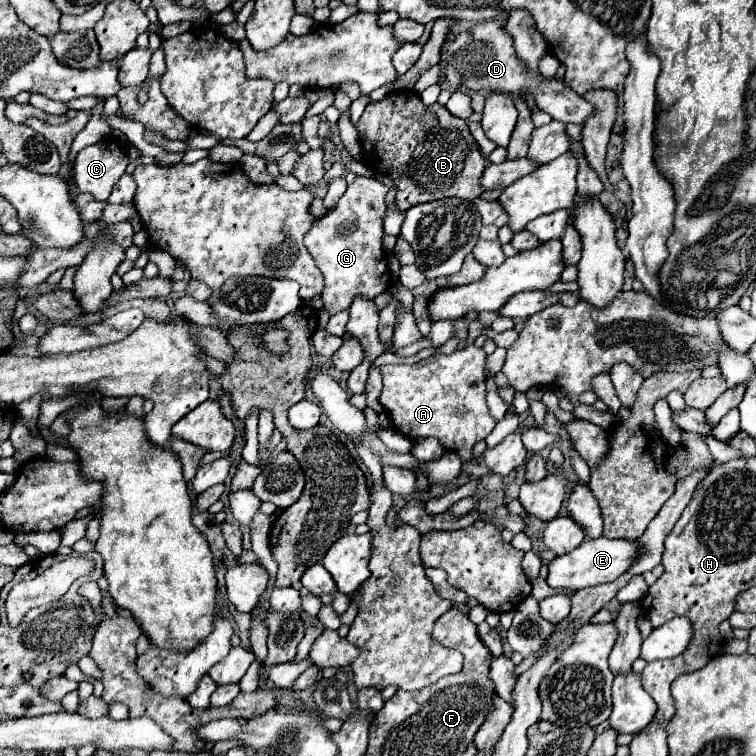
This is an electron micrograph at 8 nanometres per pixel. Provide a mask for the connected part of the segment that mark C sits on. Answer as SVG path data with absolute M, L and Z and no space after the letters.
M103 138L97 144L85 146L73 168L73 182L79 192L89 192L97 200L107 200L117 180L129 164L125 146L115 138Z

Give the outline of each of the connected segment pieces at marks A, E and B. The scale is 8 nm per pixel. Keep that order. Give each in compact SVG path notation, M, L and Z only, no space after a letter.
M467 344L467 348L455 350L451 354L443 354L437 350L433 354L433 362L425 366L383 366L383 392L379 402L389 412L393 428L411 442L433 436L441 442L443 450L457 452L463 464L471 462L475 458L475 442L485 440L497 424L497 420L489 414L485 402L485 356L487 354L483 352L483 348Z
M605 536L595 538L595 540L593 538L585 538L585 542L579 548L575 548L569 554L557 556L549 564L547 584L551 588L581 590L581 588L589 588L589 586L603 584L603 582L613 582L621 574L625 574L625 570L629 570L629 566L633 562L637 562L639 552L641 552L639 540L609 540Z
M393 92L381 102L369 102L355 124L361 134L361 162L373 172L389 174L397 184L395 204L401 212L413 204L441 200L447 196L475 200L483 194L479 182L485 158L471 136L467 122L455 118L445 106L425 106L417 92Z

